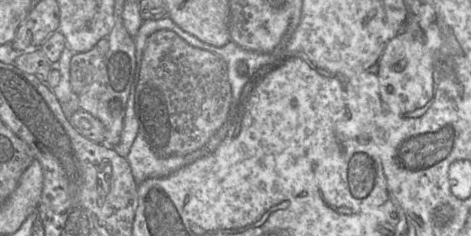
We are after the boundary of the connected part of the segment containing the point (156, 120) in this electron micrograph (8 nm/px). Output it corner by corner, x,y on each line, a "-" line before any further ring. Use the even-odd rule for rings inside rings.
171,30
154,32
149,36
144,49
139,84
135,95
135,113
138,120
138,132
143,134
149,148
158,158
167,159
172,156
184,156
197,151
209,141
213,134
222,127
224,123
236,118
238,114
238,108
232,104
232,91
226,61
217,54
191,46

